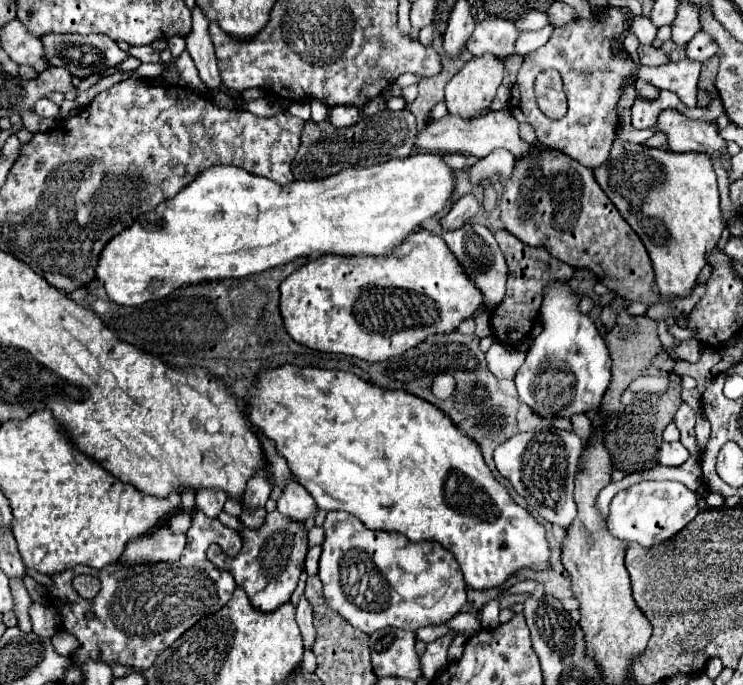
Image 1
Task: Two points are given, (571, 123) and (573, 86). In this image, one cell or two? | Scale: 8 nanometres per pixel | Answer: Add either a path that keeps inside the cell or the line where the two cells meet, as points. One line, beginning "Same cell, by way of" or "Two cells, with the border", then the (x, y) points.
Same cell, by way of (576, 105)

